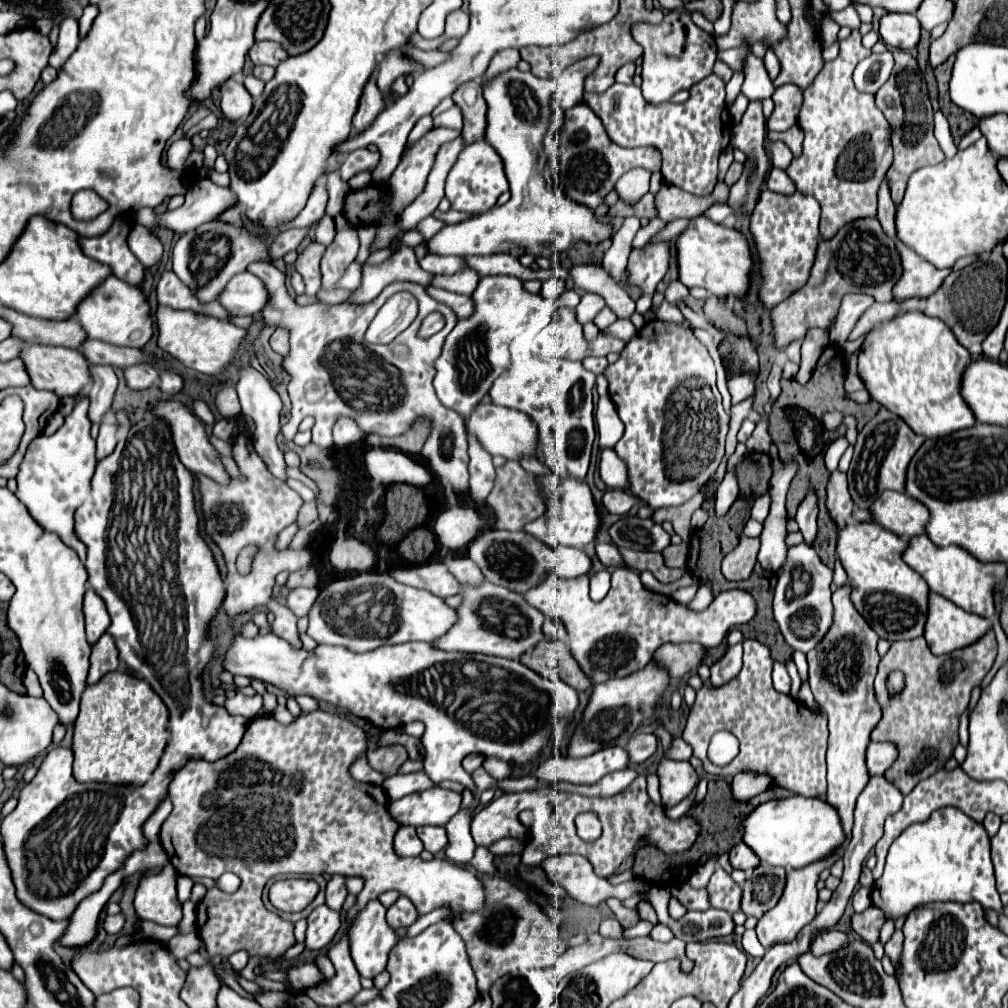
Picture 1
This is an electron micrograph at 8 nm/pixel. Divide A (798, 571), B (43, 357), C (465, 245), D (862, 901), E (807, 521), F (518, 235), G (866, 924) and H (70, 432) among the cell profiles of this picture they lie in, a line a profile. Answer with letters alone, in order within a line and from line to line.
A
B
C F
D
E
G
H

